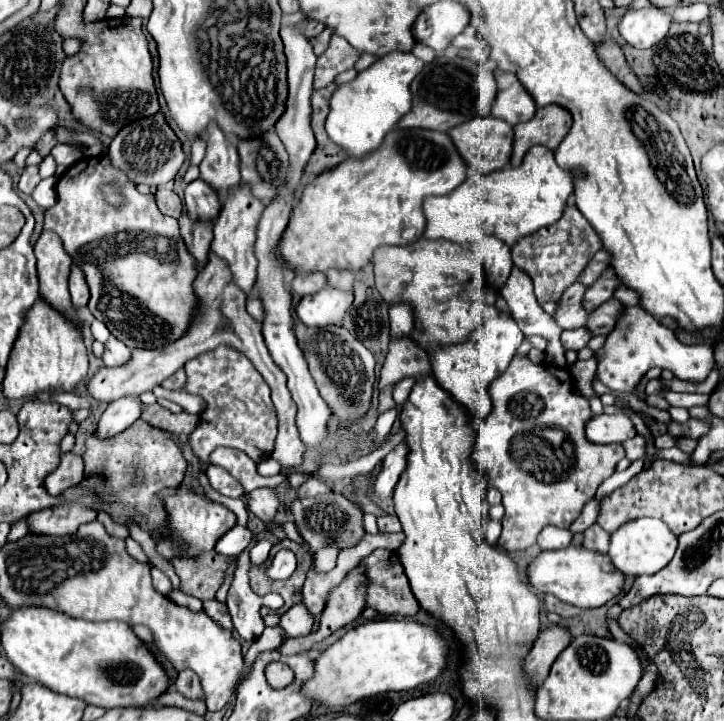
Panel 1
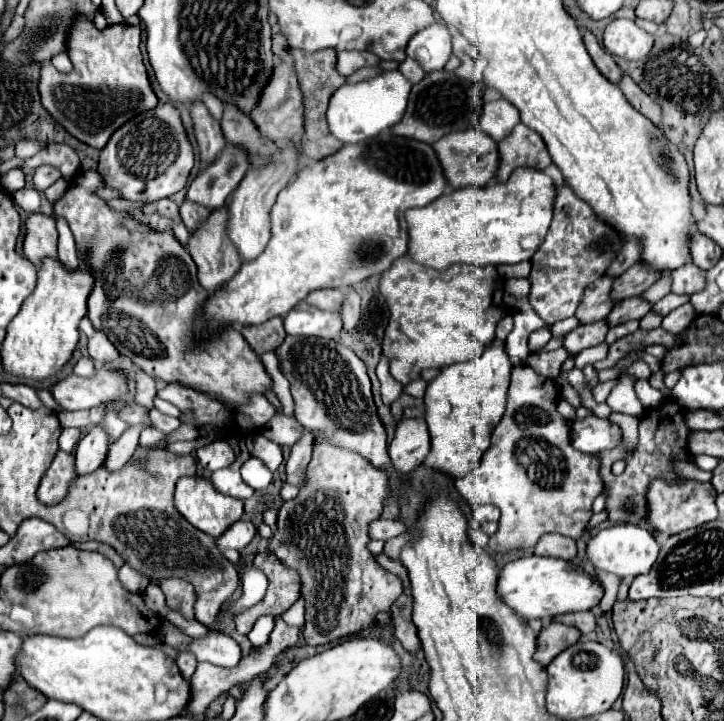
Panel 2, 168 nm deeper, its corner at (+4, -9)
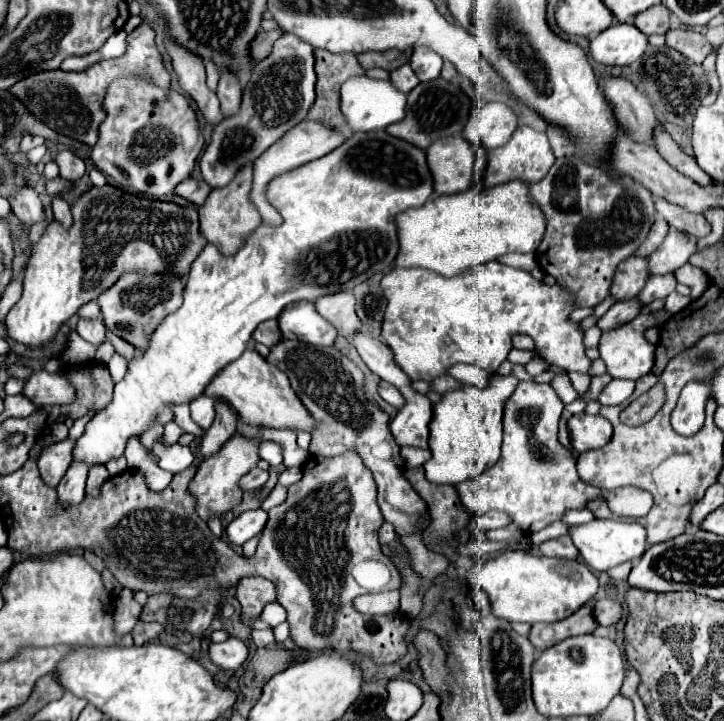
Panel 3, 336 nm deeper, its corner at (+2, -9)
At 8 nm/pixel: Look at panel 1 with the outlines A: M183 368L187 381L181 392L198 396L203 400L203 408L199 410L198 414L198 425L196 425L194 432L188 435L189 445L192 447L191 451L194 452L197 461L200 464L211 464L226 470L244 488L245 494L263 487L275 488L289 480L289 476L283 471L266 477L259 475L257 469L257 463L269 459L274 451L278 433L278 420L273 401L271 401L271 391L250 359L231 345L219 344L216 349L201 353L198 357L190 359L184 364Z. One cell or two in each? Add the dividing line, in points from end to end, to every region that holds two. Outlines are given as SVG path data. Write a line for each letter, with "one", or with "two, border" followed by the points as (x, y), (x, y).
A: two, border (210, 463), (209, 456), (218, 447), (231, 447), (241, 450), (256, 464)

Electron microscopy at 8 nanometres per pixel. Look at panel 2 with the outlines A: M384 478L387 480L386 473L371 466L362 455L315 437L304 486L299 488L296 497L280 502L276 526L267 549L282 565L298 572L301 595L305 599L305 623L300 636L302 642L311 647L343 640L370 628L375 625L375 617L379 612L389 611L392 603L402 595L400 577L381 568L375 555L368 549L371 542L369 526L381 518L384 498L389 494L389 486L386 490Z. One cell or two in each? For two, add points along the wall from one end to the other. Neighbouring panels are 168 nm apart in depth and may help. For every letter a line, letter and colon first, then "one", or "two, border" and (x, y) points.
A: one

